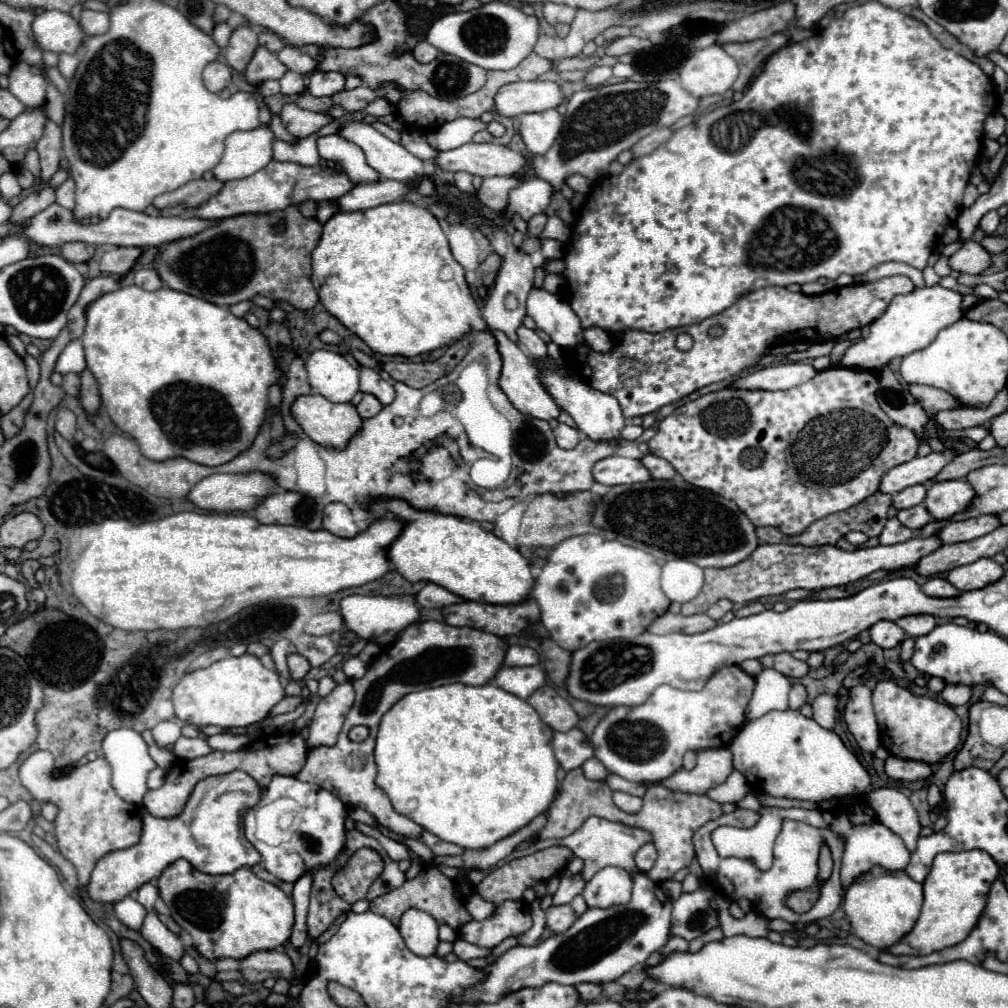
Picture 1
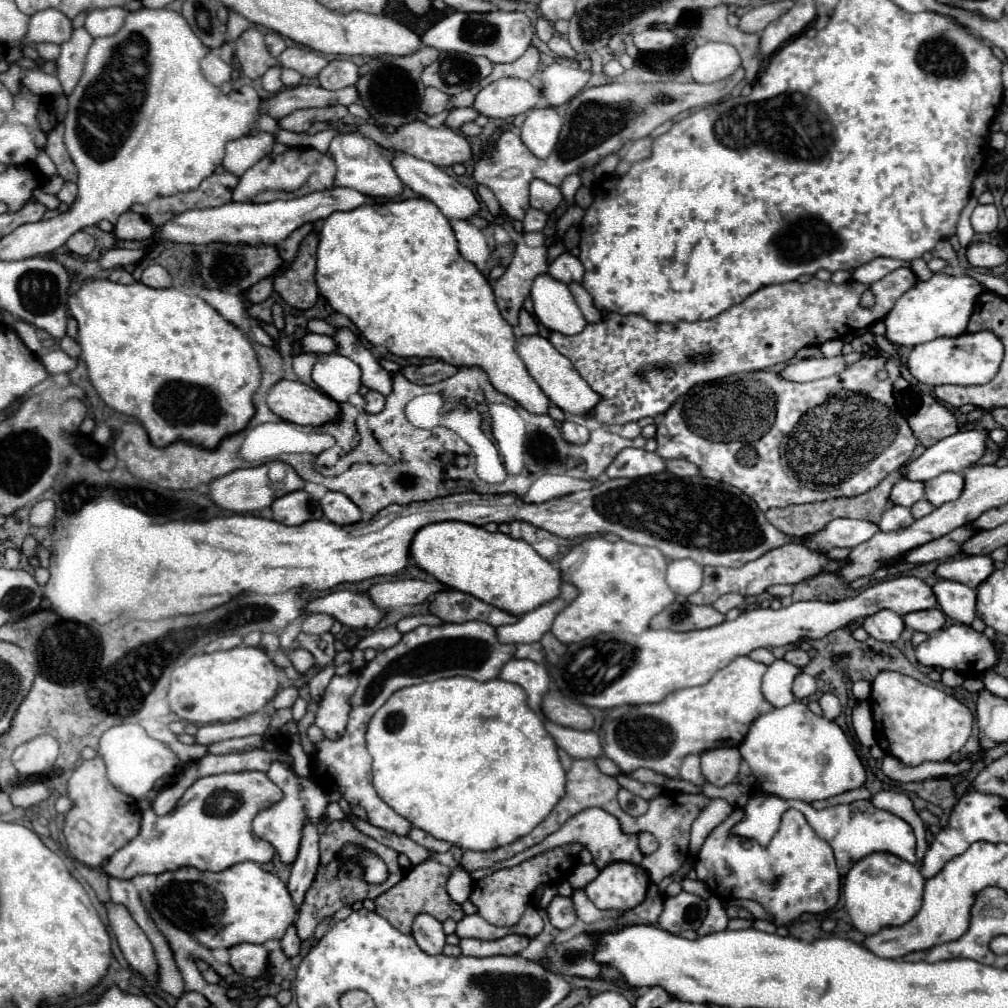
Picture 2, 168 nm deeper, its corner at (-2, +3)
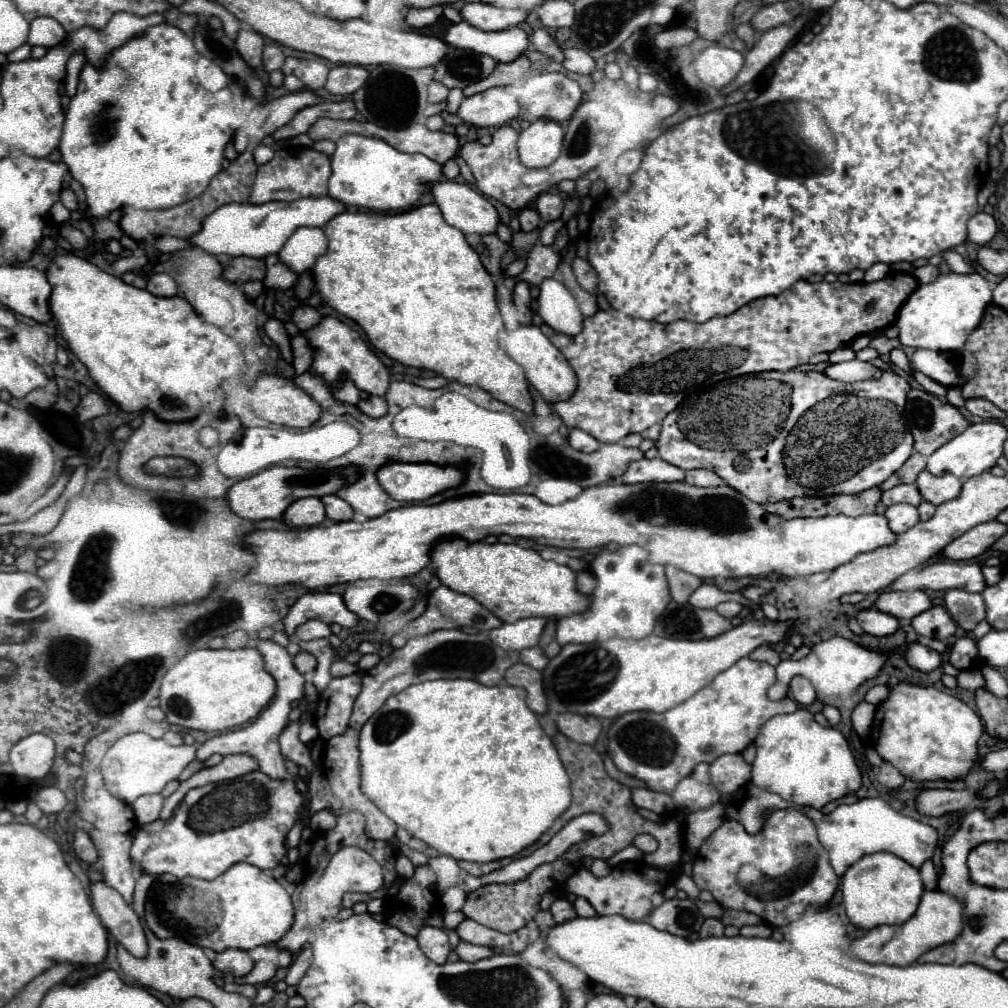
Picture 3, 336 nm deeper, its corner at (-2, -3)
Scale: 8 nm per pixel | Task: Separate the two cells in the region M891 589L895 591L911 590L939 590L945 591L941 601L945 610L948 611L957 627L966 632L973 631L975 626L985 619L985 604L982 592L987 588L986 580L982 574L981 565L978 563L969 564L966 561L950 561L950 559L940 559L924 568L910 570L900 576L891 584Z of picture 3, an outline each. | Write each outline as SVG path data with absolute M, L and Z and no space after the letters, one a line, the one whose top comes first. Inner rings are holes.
M940 559L924 568L908 571L890 588L895 591L964 589L966 592L982 593L987 586L978 563Z
M951 589L945 590L943 597L941 602L958 628L970 632L985 619L985 604L981 593Z

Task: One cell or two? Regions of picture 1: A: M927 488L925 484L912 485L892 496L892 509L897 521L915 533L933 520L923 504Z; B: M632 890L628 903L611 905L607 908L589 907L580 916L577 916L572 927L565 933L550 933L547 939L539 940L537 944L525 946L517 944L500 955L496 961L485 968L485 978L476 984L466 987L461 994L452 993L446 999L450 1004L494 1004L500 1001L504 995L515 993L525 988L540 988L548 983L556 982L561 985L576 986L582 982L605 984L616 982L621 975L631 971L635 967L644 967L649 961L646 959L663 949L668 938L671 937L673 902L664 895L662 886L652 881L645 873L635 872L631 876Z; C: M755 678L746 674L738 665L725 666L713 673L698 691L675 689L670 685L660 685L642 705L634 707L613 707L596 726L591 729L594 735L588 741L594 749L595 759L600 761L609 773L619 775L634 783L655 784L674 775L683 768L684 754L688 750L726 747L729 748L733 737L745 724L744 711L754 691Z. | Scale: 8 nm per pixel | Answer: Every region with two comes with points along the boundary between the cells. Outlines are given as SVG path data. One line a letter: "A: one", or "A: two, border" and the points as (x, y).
A: two, border (922, 504), (916, 504), (895, 511)
B: one
C: one

